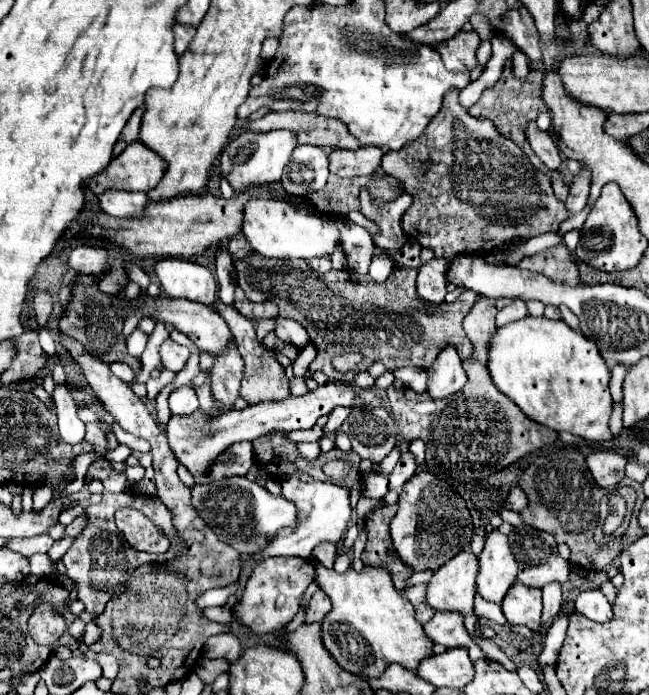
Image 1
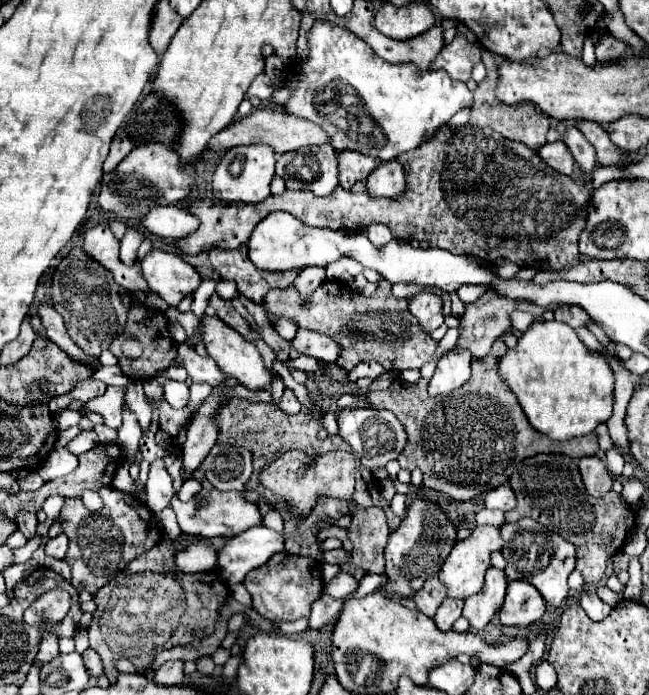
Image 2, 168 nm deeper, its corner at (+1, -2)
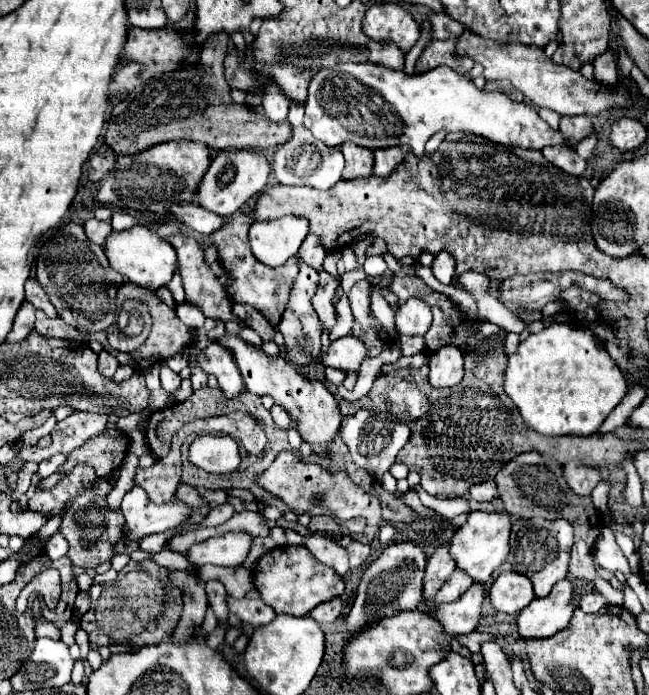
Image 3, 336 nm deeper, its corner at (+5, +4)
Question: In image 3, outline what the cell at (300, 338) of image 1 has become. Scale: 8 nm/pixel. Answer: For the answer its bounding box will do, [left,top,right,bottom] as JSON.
[319,335,367,373]

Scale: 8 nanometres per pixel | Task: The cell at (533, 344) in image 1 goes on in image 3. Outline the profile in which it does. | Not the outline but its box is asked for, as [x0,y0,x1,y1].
[505,323,627,435]

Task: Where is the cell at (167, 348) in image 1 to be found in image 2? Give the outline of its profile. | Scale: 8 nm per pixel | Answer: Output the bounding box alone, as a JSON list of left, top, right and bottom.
[175,343,225,385]

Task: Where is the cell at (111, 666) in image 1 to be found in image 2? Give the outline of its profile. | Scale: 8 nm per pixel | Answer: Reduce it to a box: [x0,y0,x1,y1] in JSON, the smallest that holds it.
[83,649,103,677]

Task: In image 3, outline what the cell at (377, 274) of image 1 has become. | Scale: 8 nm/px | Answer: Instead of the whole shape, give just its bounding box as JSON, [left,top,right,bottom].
[363,255,387,277]

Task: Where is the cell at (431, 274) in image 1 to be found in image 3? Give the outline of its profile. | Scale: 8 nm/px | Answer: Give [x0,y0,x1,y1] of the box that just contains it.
[395,299,431,335]

